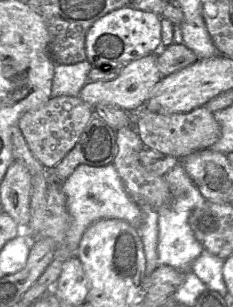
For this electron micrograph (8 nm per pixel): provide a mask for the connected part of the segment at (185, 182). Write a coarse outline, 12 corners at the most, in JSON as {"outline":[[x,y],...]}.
{"outline":[[181,163],[164,178],[158,265],[188,271],[204,250],[189,225],[207,200]]}

